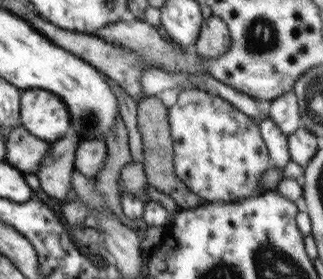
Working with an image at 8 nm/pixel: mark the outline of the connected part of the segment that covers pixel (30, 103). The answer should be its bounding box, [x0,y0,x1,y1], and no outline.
[21,88,72,143]

